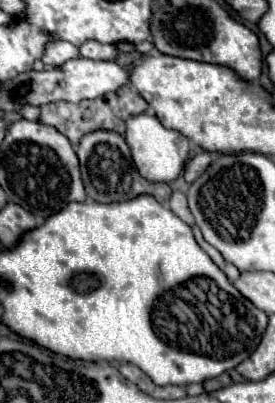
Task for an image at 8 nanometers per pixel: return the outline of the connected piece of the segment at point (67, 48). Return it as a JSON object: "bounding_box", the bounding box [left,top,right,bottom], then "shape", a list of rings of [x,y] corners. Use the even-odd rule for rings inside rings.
{"bounding_box":[42,41,80,67],"shape":[[[50,41],[46,45],[42,61],[44,61],[44,65],[60,67],[60,65],[64,65],[70,59],[76,59],[78,55],[80,53],[78,53],[78,49],[72,43],[68,43],[68,41]]]}

